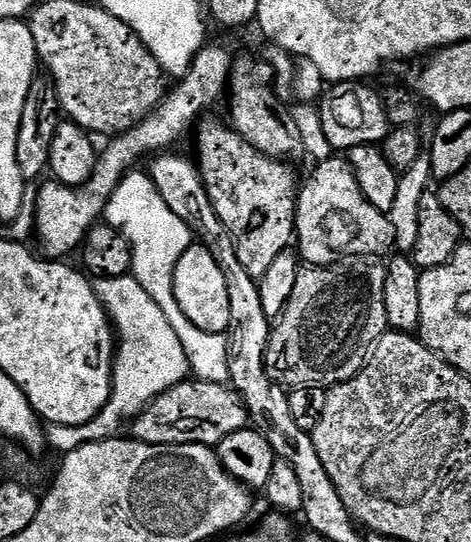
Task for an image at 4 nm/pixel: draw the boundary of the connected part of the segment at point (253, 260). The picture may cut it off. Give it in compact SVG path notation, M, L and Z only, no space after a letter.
M202 120L195 129L195 164L201 170L219 219L227 223L227 231L231 231L235 247L239 247L239 263L243 263L247 275L260 279L267 275L275 258L294 244L299 177L297 181L289 166L292 164L261 153L236 128L208 120Z

